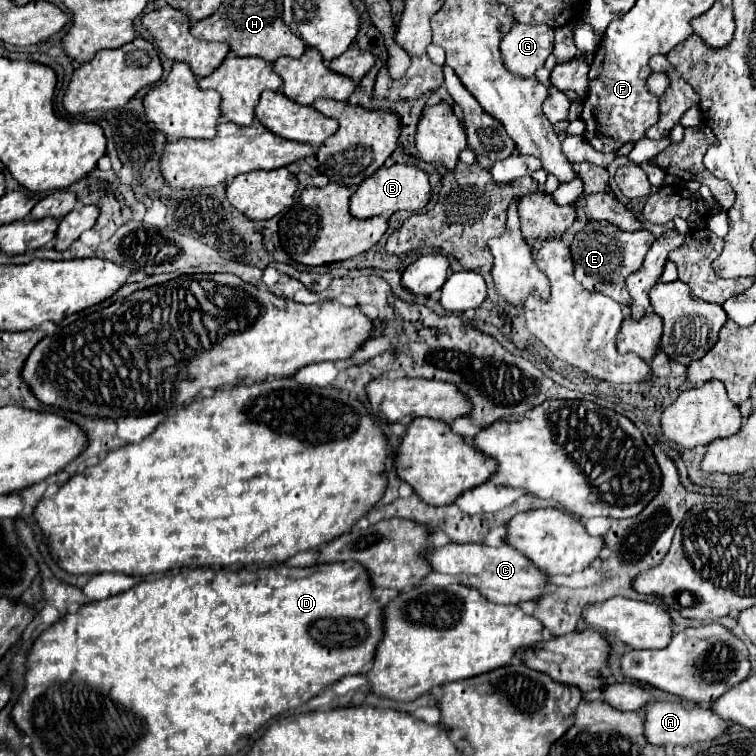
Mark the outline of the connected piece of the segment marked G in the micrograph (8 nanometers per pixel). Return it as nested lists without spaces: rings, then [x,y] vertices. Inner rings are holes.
[[[514,24],[500,42],[504,66],[520,78],[534,76],[552,54],[552,44],[554,30],[550,26]]]

